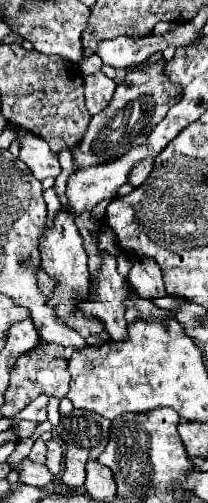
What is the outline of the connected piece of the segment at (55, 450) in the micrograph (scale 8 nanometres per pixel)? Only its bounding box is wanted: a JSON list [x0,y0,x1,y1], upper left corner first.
[45,441,63,467]

